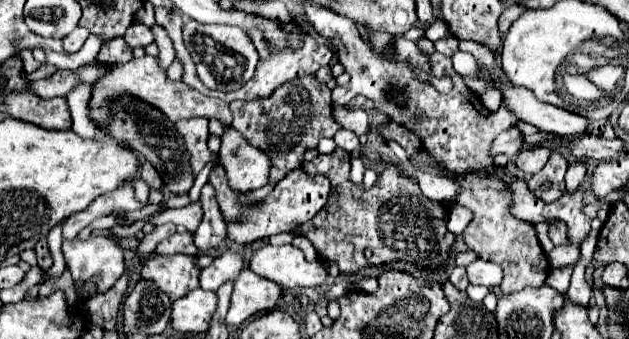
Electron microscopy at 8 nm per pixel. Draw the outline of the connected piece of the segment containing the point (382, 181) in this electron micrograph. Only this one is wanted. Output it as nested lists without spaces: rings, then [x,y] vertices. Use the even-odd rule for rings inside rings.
[[[339,147],[329,153],[329,155],[317,155],[313,161],[303,163],[307,173],[325,173],[331,181],[331,185],[335,185],[339,189],[339,197],[327,201],[325,209],[321,209],[321,213],[317,217],[313,217],[311,221],[303,223],[297,233],[305,235],[317,249],[319,257],[323,261],[337,261],[339,269],[343,275],[351,275],[357,273],[359,269],[363,269],[365,265],[379,265],[379,263],[395,263],[395,261],[411,261],[417,263],[419,267],[435,267],[435,265],[443,265],[447,261],[447,253],[455,241],[455,235],[447,231],[447,209],[441,203],[435,203],[431,199],[427,199],[419,185],[409,179],[407,175],[403,175],[401,171],[397,171],[393,165],[387,165],[381,173],[381,177],[377,179],[377,183],[373,185],[371,191],[365,191],[363,185],[353,185],[349,181],[349,159],[347,153],[341,151]],[[363,249],[371,249],[373,257],[365,259],[363,257]]]

